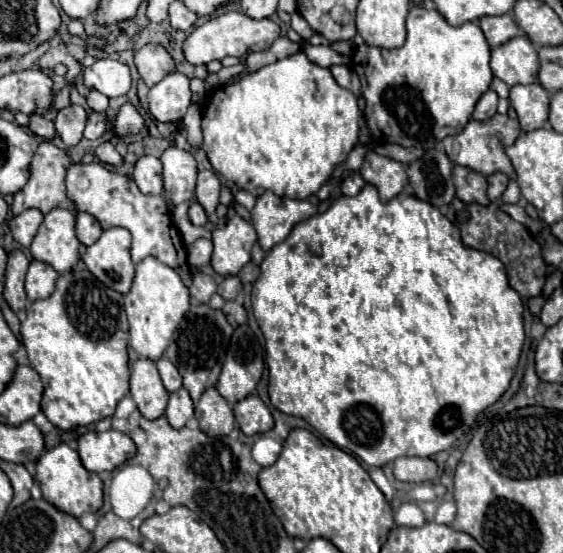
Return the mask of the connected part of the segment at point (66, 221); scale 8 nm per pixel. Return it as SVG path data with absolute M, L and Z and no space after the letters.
M53 209L45 215L29 249L37 261L51 265L57 273L65 273L81 259L79 247L81 243L75 237L75 215L67 209Z

